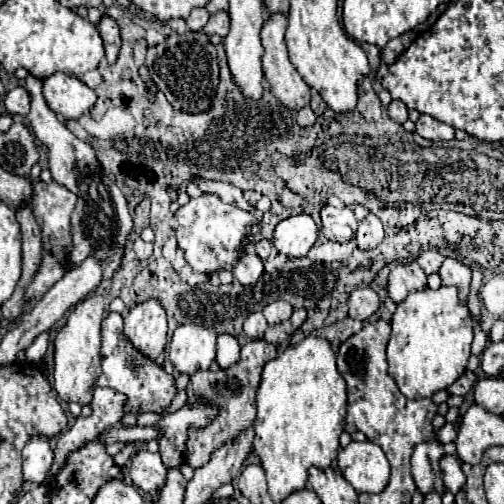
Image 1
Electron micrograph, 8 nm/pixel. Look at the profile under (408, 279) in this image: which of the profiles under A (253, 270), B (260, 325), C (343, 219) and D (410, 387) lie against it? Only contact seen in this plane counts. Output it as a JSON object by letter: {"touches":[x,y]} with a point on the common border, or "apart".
{"A":"apart","B":"apart","C":"apart","D":{"touches":[410,293]}}

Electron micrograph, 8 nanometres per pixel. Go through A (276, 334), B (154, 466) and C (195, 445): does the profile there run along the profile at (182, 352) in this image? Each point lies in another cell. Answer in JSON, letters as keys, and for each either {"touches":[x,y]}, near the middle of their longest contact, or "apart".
{"A":"apart","B":"apart","C":{"touches":[199,370]}}

